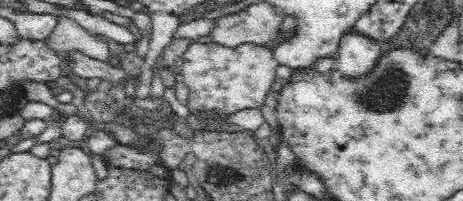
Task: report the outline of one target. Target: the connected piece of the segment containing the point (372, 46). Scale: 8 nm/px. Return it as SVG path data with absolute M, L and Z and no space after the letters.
M347 32L341 37L336 52L337 70L349 78L365 75L383 53L377 41Z

